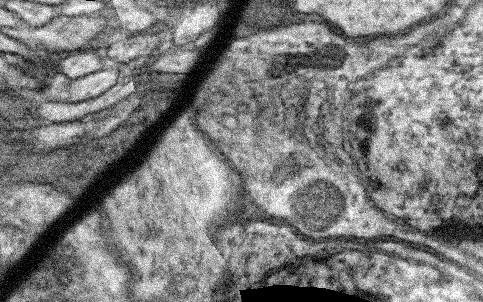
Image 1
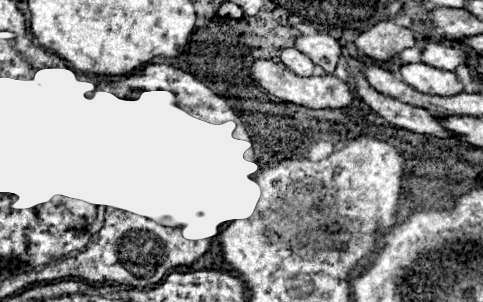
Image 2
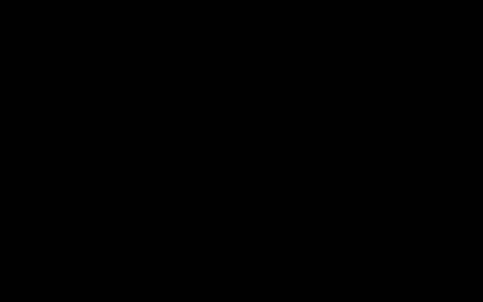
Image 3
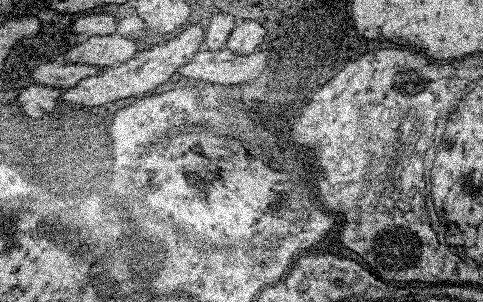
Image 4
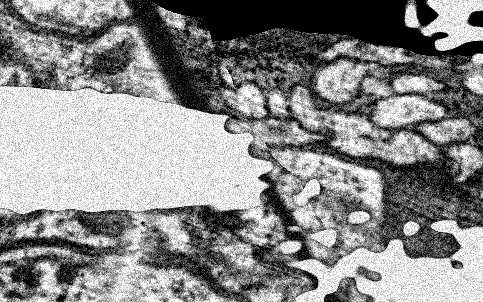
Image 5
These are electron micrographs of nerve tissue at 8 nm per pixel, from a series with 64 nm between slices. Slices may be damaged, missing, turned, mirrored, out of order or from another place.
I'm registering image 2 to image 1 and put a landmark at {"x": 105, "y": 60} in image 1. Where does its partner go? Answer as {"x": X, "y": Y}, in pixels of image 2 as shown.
{"x": 415, "y": 52}

